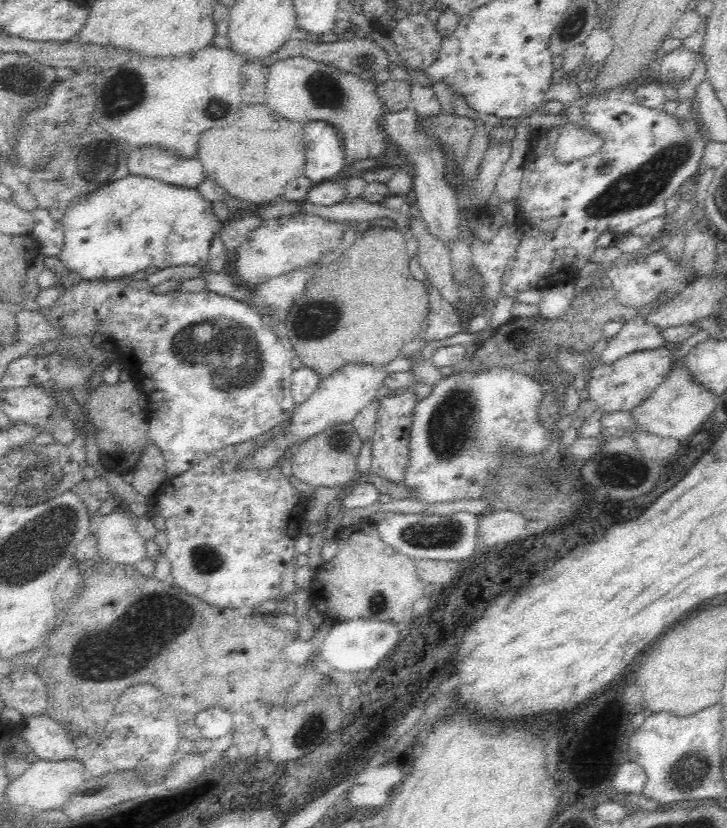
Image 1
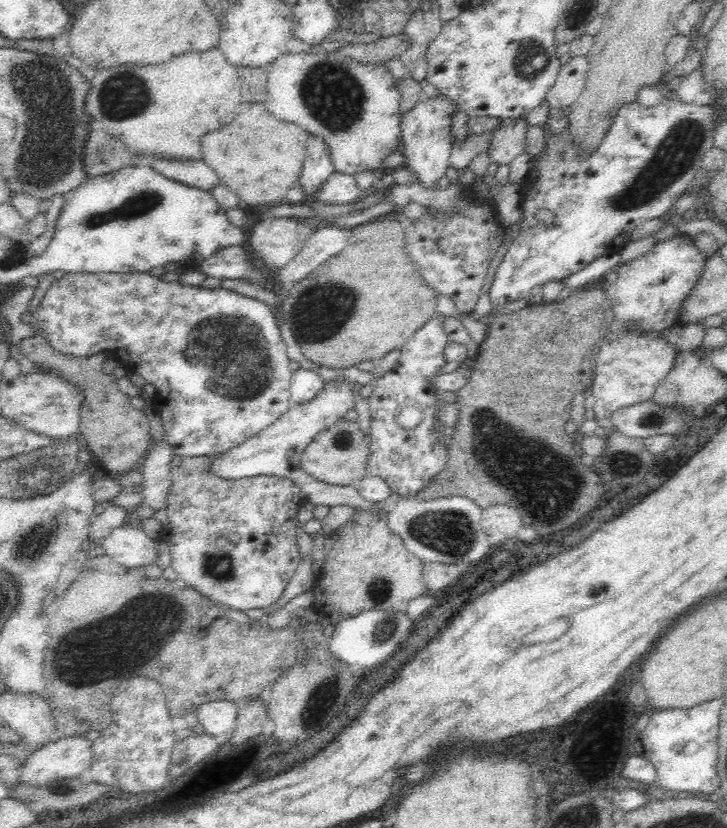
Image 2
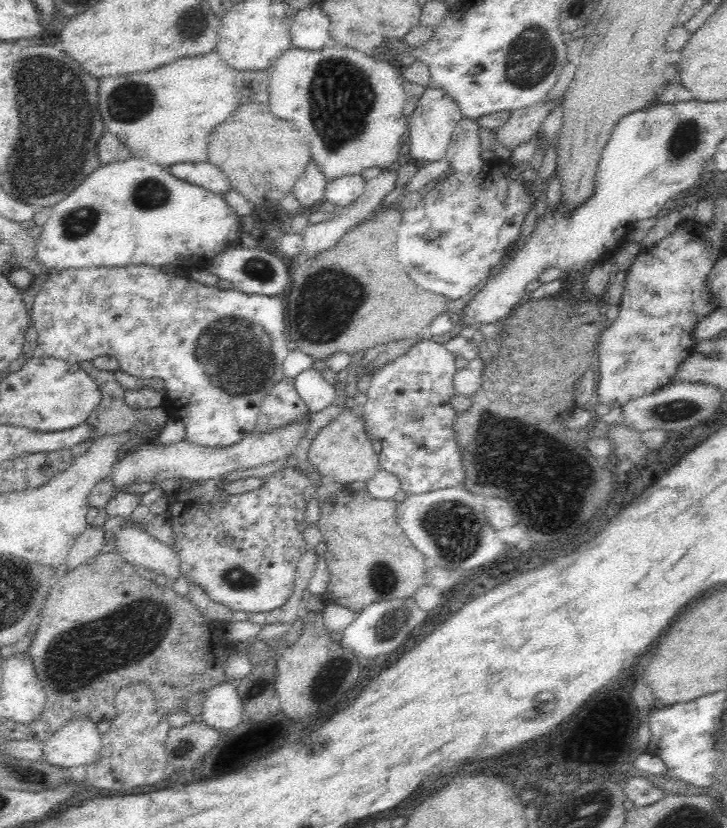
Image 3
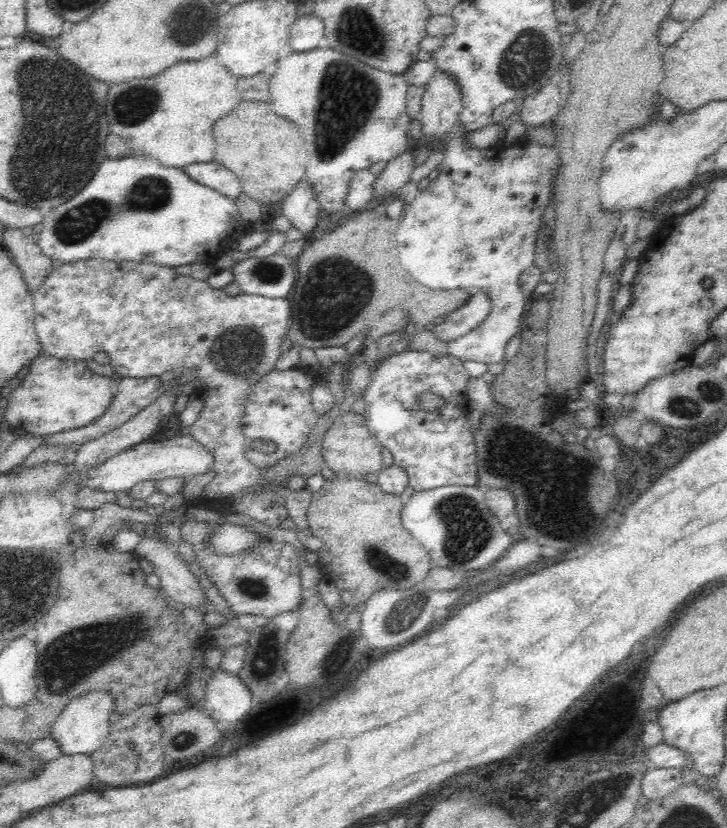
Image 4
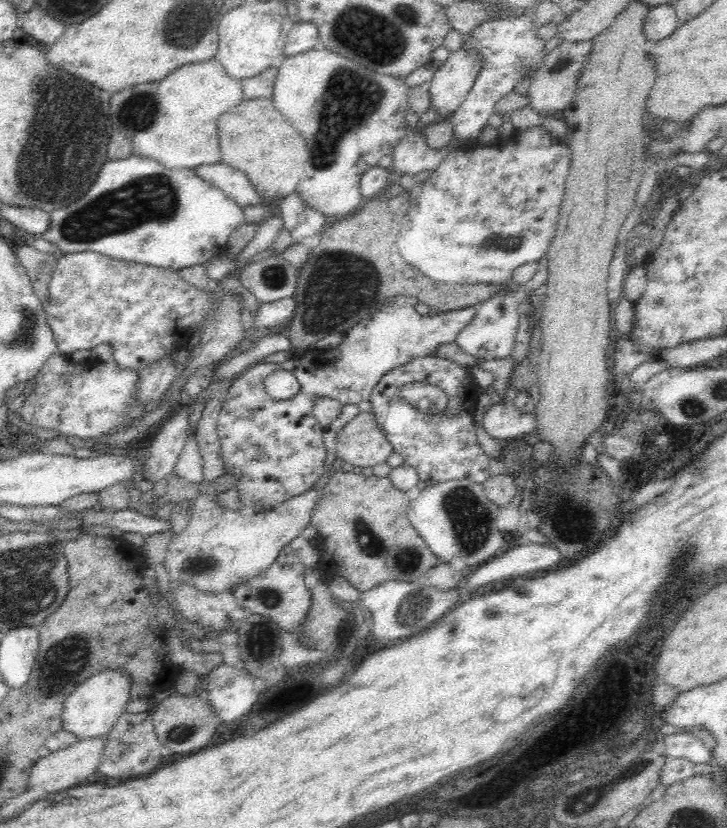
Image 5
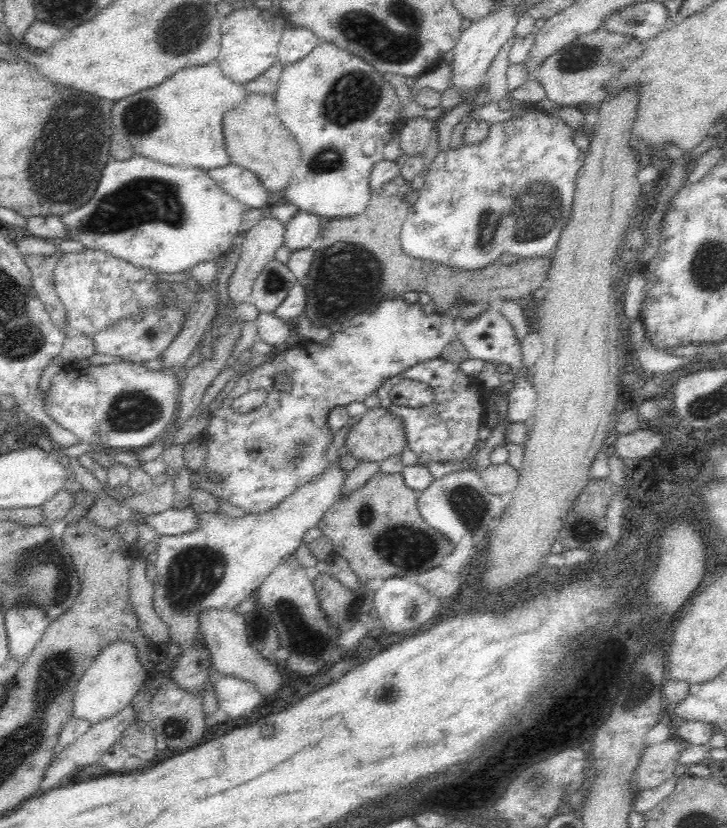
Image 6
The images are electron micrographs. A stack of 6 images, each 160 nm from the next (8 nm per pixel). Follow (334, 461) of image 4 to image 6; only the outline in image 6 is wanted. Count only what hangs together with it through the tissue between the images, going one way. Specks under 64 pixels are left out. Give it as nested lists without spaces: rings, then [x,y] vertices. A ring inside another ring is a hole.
[[[384,408],[368,409],[345,436],[350,456],[358,462],[380,462],[406,448],[403,421]]]

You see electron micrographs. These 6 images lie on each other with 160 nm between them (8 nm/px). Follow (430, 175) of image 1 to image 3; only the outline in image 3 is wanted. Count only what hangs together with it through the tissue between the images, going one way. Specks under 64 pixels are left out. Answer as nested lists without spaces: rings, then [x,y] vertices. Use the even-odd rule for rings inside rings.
[[[434,87],[426,89],[422,93],[416,108],[408,117],[408,138],[410,139],[410,147],[407,160],[420,166],[444,159],[451,142],[453,128],[458,124],[461,118],[463,118],[463,114],[456,104],[456,101],[454,101],[450,95]]]

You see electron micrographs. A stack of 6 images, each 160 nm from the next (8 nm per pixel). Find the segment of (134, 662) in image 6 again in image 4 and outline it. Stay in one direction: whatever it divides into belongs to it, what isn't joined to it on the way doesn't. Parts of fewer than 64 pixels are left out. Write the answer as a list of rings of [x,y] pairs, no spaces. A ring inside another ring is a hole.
[[[92,691],[73,698],[52,725],[50,738],[58,743],[62,755],[91,755],[107,741],[110,732],[108,717],[112,714],[112,708],[114,699],[106,691]]]

